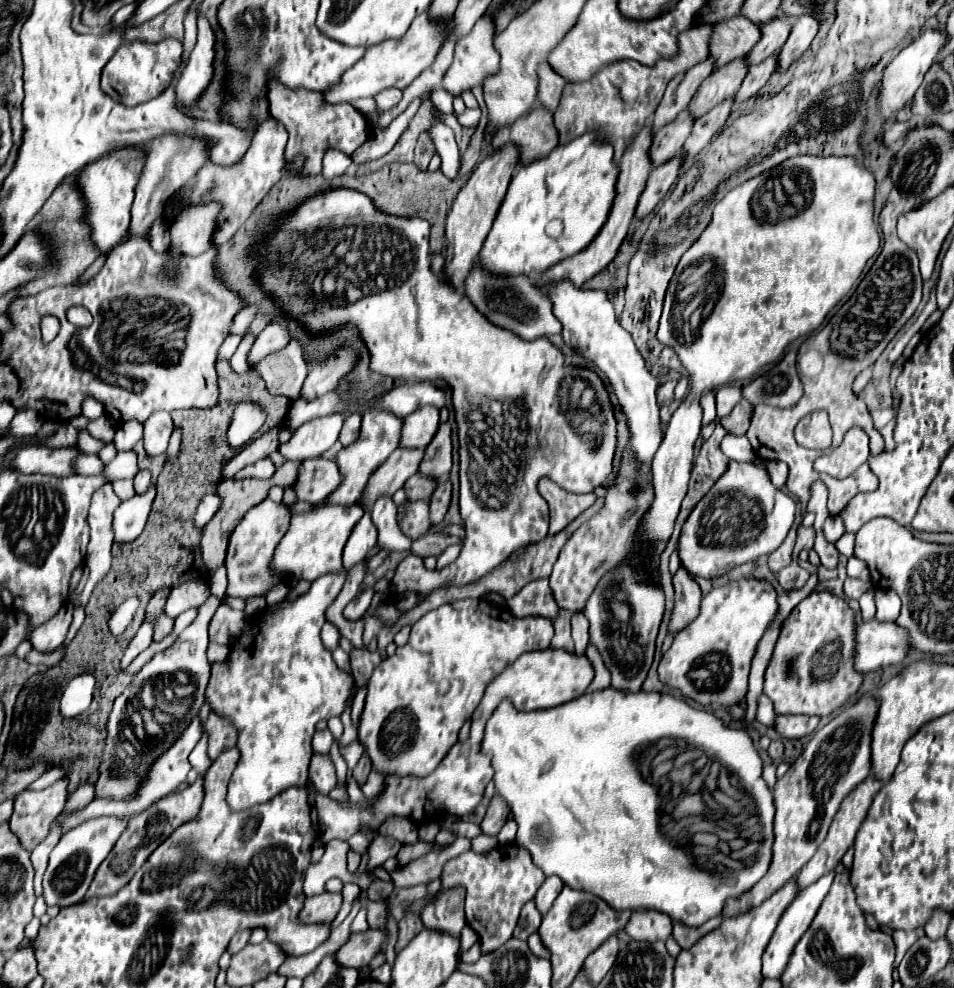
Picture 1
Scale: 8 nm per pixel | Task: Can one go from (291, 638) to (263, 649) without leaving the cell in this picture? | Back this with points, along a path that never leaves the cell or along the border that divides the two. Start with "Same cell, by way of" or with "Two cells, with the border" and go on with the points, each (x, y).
Same cell, by way of (277, 641)

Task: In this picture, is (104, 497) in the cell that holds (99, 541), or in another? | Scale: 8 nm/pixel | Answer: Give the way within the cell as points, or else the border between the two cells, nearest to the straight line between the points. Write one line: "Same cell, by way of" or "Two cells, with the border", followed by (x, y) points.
Same cell, by way of (103, 519)

